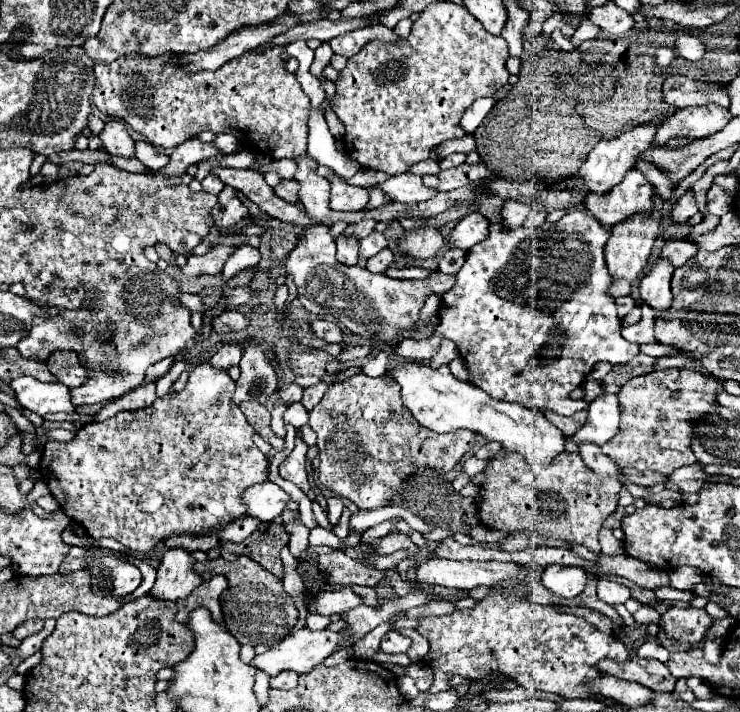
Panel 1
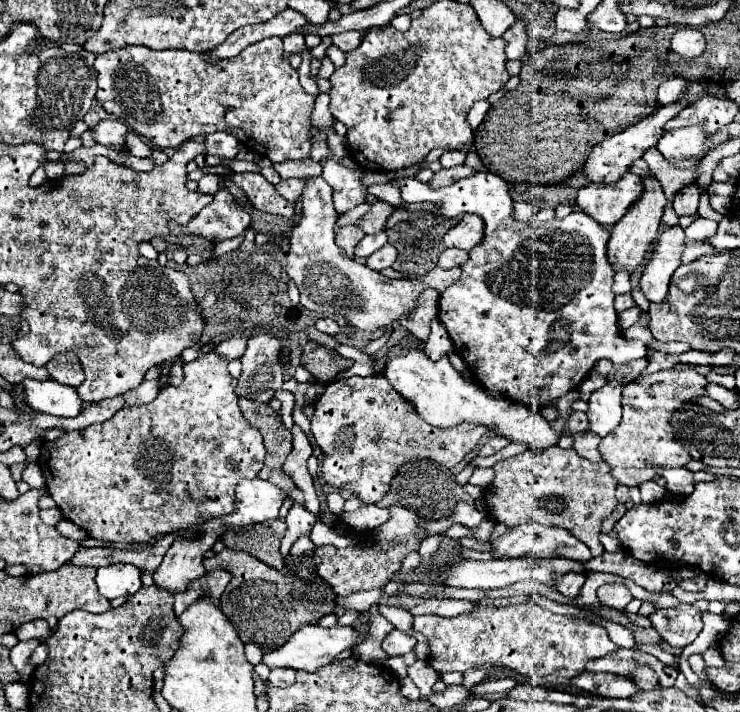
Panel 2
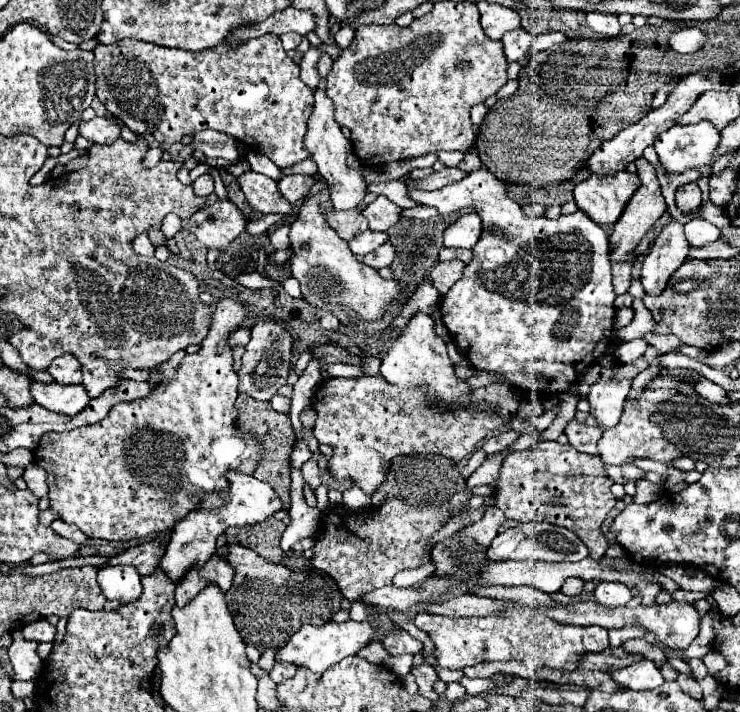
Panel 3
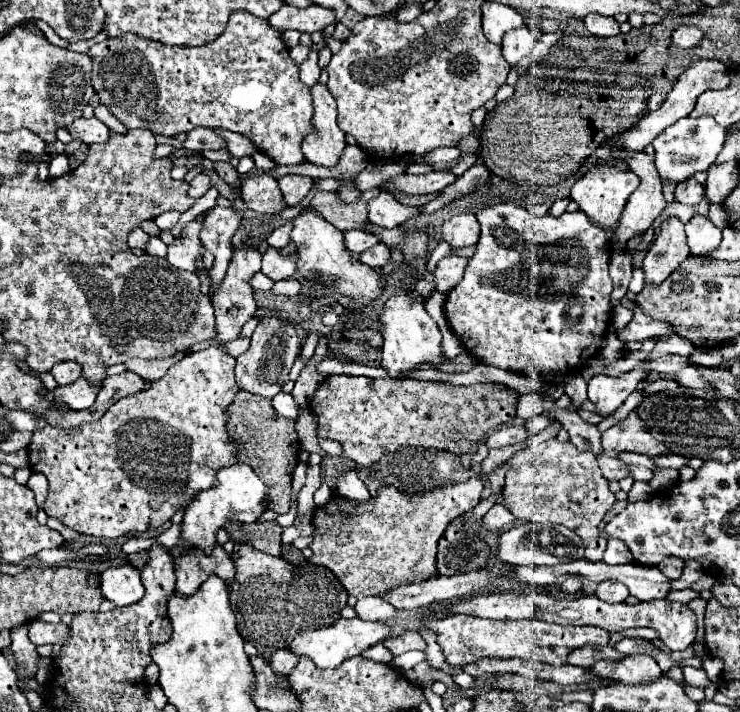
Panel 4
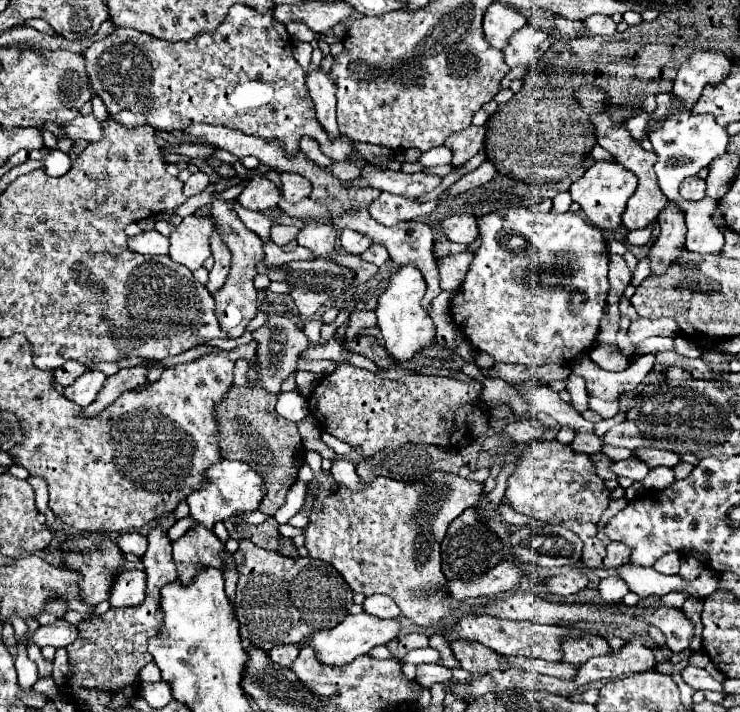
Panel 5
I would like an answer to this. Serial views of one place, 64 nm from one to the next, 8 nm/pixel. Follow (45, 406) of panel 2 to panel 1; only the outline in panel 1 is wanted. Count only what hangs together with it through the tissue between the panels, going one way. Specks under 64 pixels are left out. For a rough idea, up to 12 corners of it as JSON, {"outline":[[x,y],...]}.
{"outline":[[30,376],[10,382],[16,402],[40,416],[72,414],[70,388]]}

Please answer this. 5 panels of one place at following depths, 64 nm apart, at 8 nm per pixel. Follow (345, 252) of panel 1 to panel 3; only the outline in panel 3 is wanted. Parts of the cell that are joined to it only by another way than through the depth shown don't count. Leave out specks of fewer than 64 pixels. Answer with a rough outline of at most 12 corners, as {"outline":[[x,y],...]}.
{"outline":[[346,210],[328,214],[328,224],[350,242],[362,234],[366,218],[362,212]]}

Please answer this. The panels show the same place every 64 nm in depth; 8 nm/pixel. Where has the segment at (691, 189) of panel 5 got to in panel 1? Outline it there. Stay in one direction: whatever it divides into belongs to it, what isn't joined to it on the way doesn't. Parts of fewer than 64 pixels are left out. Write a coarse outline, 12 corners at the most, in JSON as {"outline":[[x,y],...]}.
{"outline":[[692,192],[680,196],[670,218],[674,224],[684,224],[698,212]]}

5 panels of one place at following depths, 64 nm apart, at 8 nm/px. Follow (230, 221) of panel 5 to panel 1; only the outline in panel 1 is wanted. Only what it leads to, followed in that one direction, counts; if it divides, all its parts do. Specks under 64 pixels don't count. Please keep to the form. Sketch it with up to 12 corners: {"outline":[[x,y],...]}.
{"outline":[[208,362],[148,408],[50,442],[92,538],[154,558],[246,516],[268,480]]}

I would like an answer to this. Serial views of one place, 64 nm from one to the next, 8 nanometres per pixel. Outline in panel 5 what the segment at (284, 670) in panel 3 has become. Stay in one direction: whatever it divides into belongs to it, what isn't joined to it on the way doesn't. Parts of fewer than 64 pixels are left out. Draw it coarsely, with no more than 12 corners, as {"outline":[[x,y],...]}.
{"outline":[[296,644],[274,646],[270,660],[290,668],[300,650]]}

